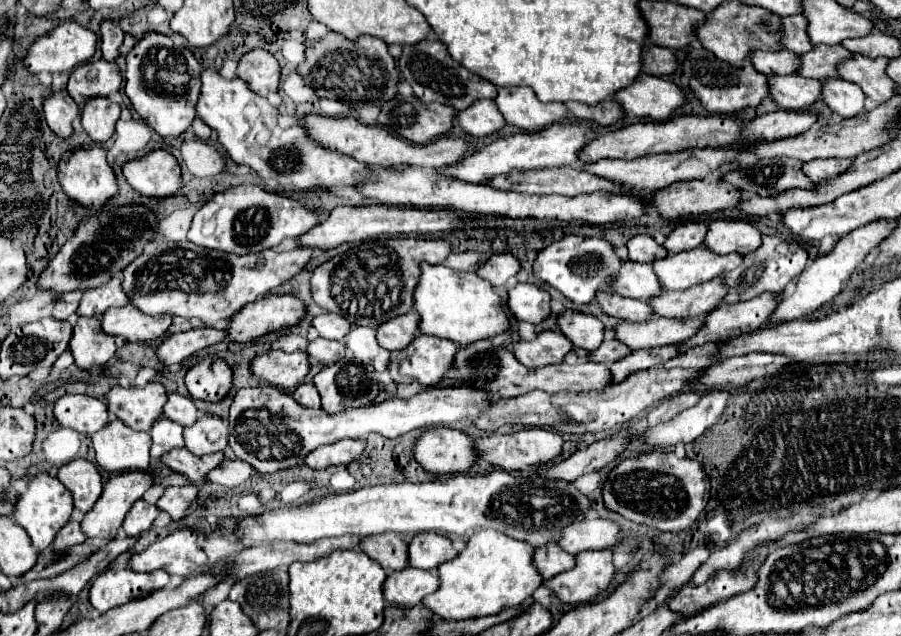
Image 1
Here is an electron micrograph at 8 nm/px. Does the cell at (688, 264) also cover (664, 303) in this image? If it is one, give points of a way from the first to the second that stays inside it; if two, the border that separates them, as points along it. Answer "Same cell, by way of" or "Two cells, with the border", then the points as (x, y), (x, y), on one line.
Two cells, with the border (661, 288), (683, 291), (688, 287), (711, 281), (714, 277), (720, 276)

